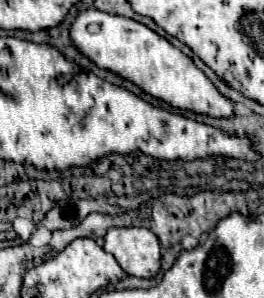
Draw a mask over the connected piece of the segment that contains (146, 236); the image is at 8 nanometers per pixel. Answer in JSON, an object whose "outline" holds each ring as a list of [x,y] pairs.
{"outline":[[[146,227],[108,229],[104,251],[114,255],[128,275],[150,279],[160,271],[160,241]]]}

